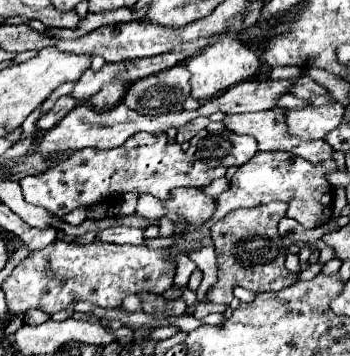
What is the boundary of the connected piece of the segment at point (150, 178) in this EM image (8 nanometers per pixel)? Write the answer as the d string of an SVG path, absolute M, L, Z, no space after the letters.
M135 133L121 147L115 147L115 149L91 149L91 147L79 149L69 159L55 165L55 169L51 169L51 173L43 173L43 177L39 177L39 175L23 177L19 181L19 185L23 189L23 197L27 203L45 207L47 211L59 213L59 217L63 217L77 207L87 207L91 203L111 203L115 199L113 195L127 193L127 191L151 193L159 199L167 199L169 191L175 187L203 187L203 185L209 185L211 181L223 177L225 171L227 169L223 169L223 167L207 167L199 159L189 157L177 143L169 145L165 133Z

